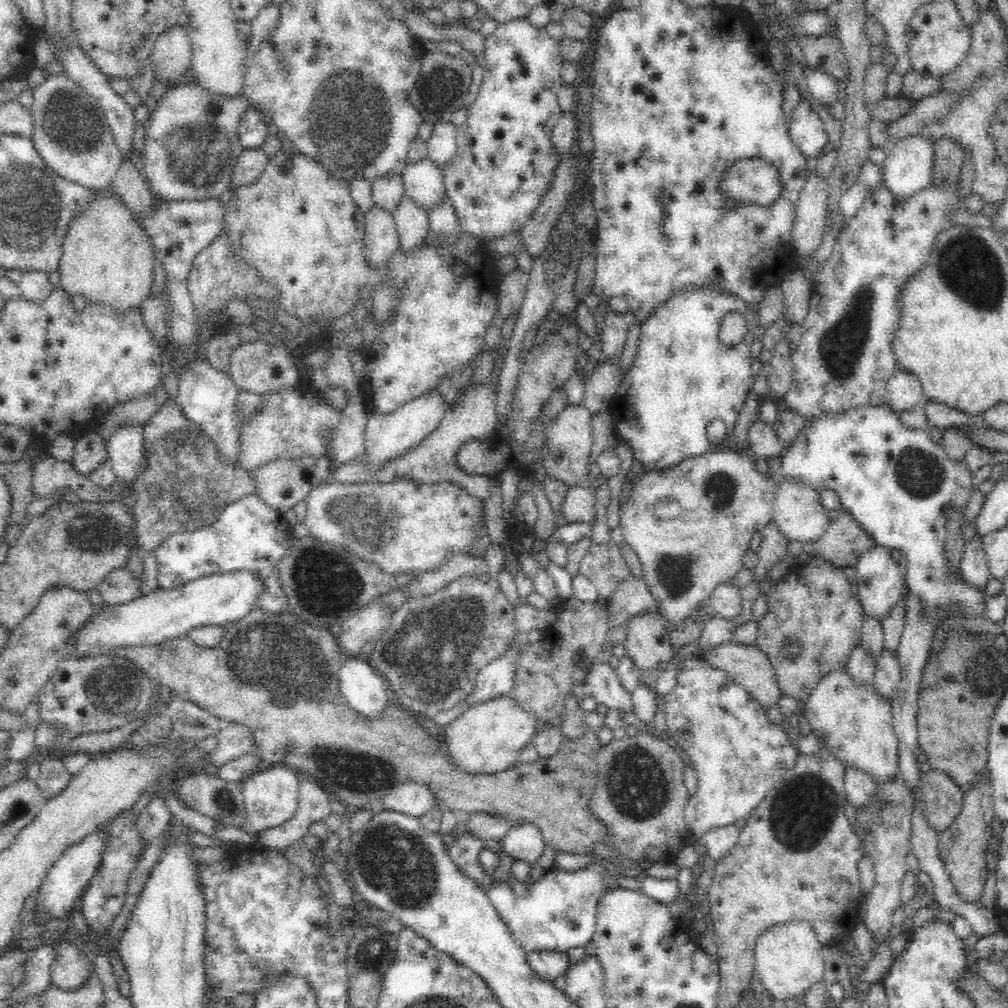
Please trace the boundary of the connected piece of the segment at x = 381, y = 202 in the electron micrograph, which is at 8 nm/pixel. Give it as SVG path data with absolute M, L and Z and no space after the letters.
M386 174L372 182L372 202L388 212L396 212L398 204L406 196L402 174Z

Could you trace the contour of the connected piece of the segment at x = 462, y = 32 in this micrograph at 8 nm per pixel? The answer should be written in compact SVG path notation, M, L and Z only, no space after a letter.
M406 10L400 20L410 28L410 32L418 38L418 40L432 40L432 42L444 42L444 40L456 40L462 42L464 50L470 50L472 54L476 54L480 58L480 54L486 48L486 36L478 32L472 32L468 28L448 28L448 26L440 26L430 22L430 18L426 16L426 12L422 10Z

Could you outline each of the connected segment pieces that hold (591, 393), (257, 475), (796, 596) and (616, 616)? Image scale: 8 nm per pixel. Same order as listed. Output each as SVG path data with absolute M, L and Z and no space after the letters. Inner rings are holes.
M602 358L602 360L598 360L598 366L588 374L590 374L590 378L586 380L582 404L592 414L596 414L600 410L608 410L614 402L614 394L618 392L620 380L624 378L620 360L614 360L610 364L610 360Z
M306 456L306 458L276 458L270 464L260 466L258 470L254 470L252 478L256 482L256 490L254 496L258 496L258 500L262 500L264 504L268 504L270 508L274 508L280 514L290 516L294 504L306 500L308 492L322 484L328 478L328 470L330 470L332 460L326 456Z
M822 558L810 560L806 566L796 564L784 578L766 584L766 604L766 614L758 620L754 646L758 646L772 662L778 688L786 696L800 698L798 710L802 712L812 688L830 670L848 670L852 648L858 646L862 638L860 624L864 622L864 612L850 590L844 570ZM786 636L796 638L802 646L796 658L784 652Z
M628 572L626 578L620 580L618 588L608 596L608 624L610 628L622 628L626 620L640 612L658 612L656 600L648 594L644 580L636 578L634 572Z

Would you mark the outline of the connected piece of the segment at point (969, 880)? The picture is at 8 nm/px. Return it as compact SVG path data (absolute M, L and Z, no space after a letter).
M988 766L980 772L978 782L964 792L964 806L958 818L938 834L938 856L944 862L944 868L948 870L948 876L954 884L954 890L958 896L966 902L976 902L984 890L986 874L990 872L986 868L986 852L988 844L992 840L992 824L994 824L994 800L990 794L990 782L988 782Z

